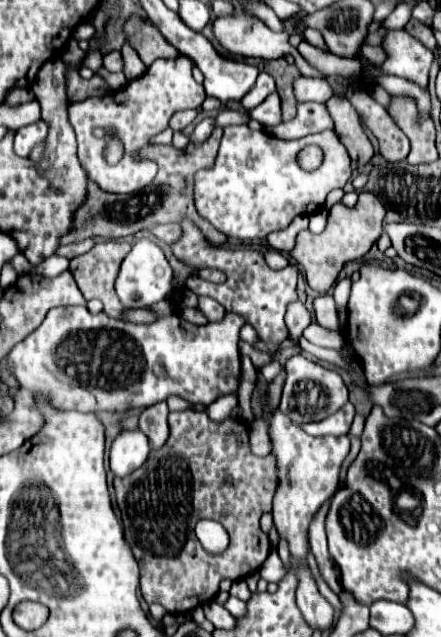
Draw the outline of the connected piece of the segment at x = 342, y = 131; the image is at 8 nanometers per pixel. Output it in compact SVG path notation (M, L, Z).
M333 95L325 105L335 123L333 127L335 133L339 135L339 139L343 141L343 145L351 155L353 169L359 169L371 159L373 151L371 151L371 141L361 129L357 111L351 107L351 103L345 97L337 97L337 95Z

